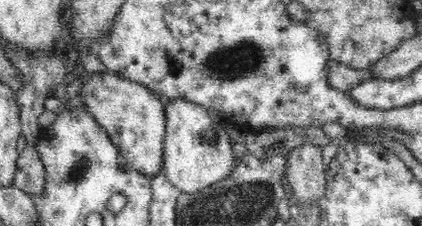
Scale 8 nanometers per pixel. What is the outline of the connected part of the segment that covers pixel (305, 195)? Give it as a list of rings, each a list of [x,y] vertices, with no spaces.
[[[304,142],[289,153],[285,178],[289,193],[299,200],[299,204],[319,201],[325,194],[323,153],[324,146],[313,142]]]

